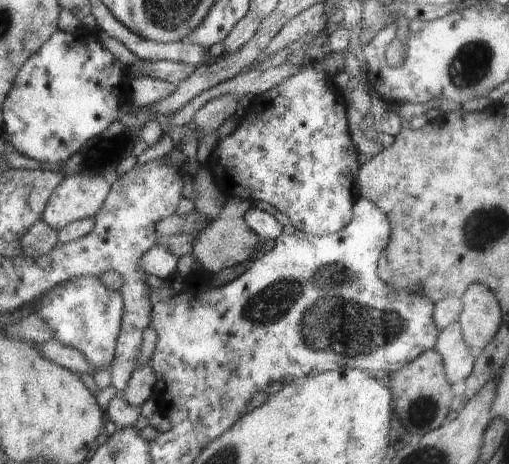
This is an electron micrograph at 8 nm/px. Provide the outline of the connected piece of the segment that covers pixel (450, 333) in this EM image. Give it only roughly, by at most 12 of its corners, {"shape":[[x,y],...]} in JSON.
{"shape":[[458,322],[439,333],[451,385],[472,373],[477,353],[466,345]]}

